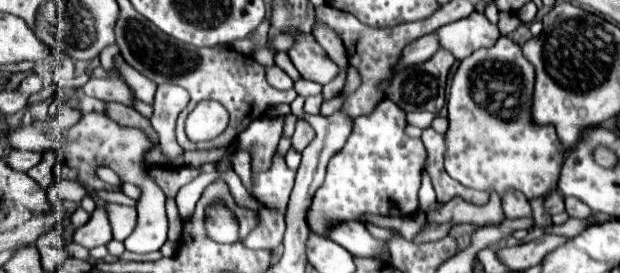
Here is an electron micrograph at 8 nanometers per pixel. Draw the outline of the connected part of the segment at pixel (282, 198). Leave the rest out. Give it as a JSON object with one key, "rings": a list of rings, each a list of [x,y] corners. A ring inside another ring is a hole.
{"rings":[[[274,156],[270,170],[266,170],[262,174],[254,174],[252,178],[254,178],[252,196],[262,204],[262,208],[260,208],[260,224],[254,232],[250,232],[246,236],[244,244],[246,244],[246,248],[270,248],[270,250],[274,250],[282,242],[282,236],[284,236],[284,230],[286,230],[284,206],[288,204],[288,198],[290,198],[290,192],[292,192],[292,186],[294,186],[294,172],[288,170],[284,158]]]}

